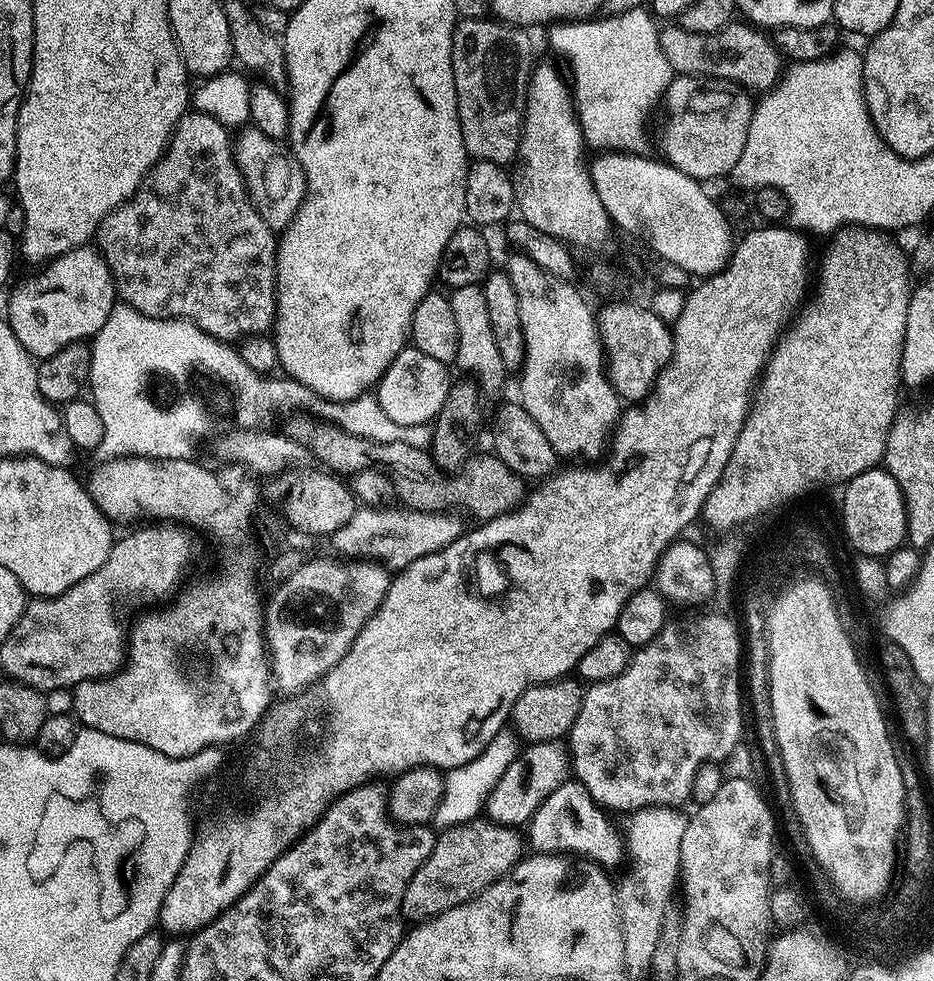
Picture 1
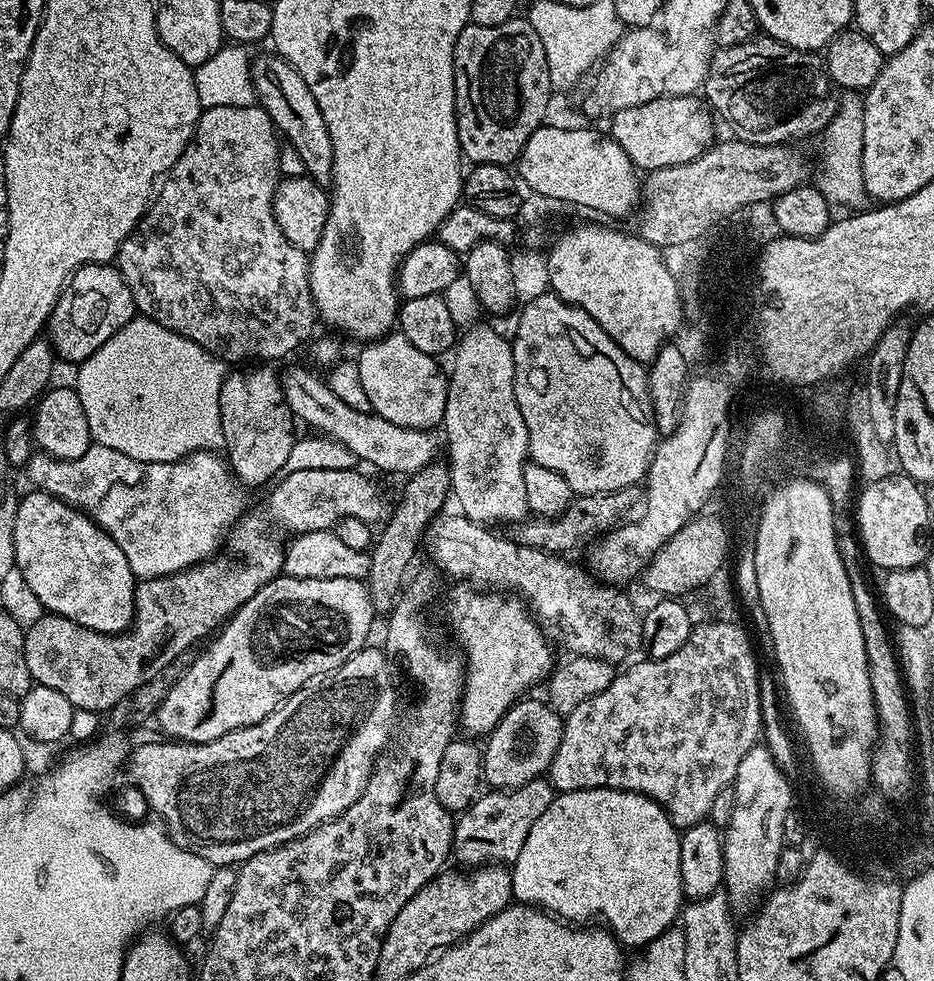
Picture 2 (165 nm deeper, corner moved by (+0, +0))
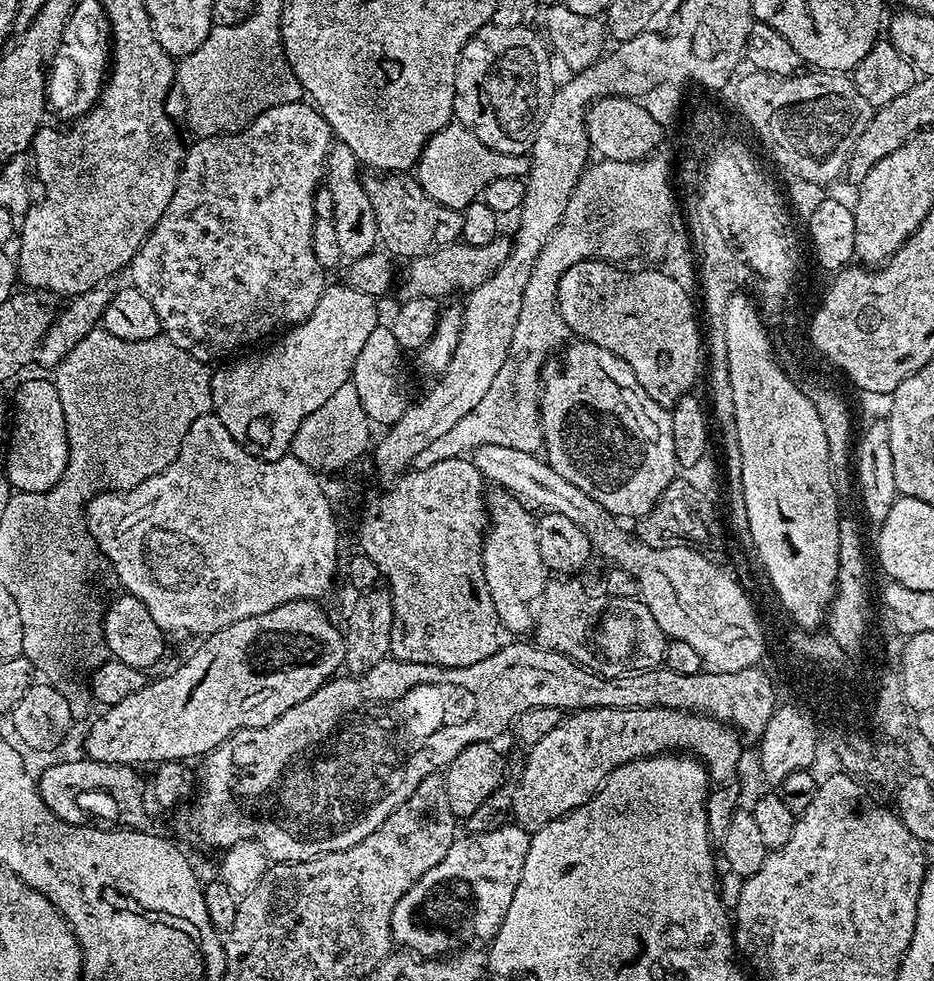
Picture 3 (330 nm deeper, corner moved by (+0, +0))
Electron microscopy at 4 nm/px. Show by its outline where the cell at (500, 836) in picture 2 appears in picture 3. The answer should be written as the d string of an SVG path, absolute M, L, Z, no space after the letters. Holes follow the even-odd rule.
M515 822L489 832L462 836L453 839L446 858L434 870L426 870L398 898L390 925L393 941L401 940L416 952L428 952L424 954L452 954L471 945L468 944L471 940L488 942L495 936L510 906L510 898L514 898L530 836Z

